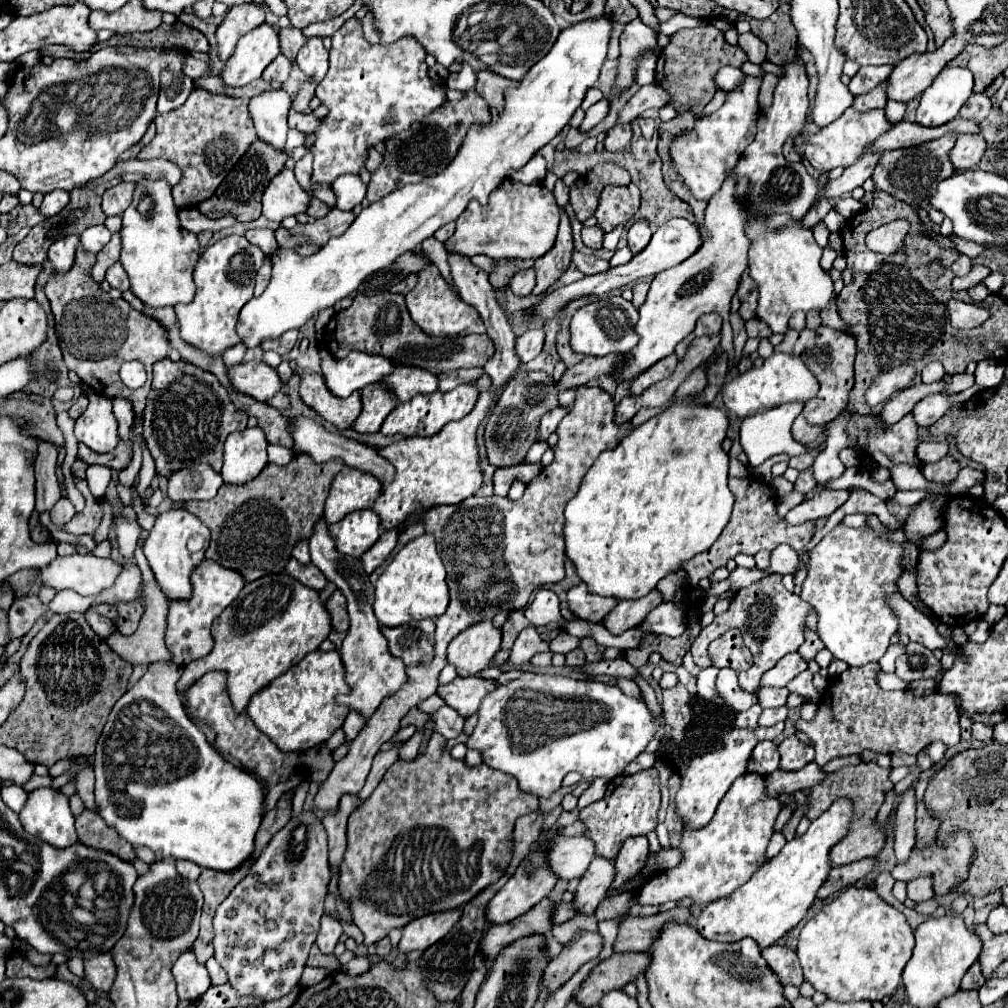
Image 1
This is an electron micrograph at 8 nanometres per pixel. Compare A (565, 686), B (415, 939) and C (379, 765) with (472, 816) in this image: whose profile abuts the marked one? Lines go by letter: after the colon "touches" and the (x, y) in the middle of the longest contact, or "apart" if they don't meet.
A: touches (514, 778)
B: touches (430, 912)
C: touches (378, 781)

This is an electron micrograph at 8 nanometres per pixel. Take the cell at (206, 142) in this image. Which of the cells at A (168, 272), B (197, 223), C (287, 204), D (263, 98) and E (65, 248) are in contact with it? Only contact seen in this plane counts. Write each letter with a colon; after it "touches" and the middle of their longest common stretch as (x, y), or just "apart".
A: touches (173, 198)
B: touches (188, 207)
C: apart
D: touches (251, 119)
E: apart

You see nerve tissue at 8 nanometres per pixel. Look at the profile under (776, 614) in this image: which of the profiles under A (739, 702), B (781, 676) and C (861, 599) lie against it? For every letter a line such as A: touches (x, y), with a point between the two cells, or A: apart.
A: touches (740, 685)
B: touches (774, 665)
C: touches (806, 601)

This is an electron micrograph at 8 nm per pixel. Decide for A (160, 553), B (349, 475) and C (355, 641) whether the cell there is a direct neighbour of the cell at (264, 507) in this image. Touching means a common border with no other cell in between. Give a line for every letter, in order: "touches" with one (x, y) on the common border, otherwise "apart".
A: touches (200, 520)
B: touches (329, 489)
C: touches (313, 524)

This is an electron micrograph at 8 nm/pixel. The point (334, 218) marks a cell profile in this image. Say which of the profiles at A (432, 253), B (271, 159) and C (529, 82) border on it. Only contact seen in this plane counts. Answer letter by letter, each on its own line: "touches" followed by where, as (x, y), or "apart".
A: apart
B: apart
C: touches (340, 234)

